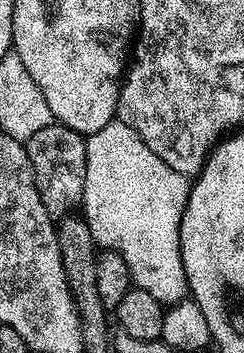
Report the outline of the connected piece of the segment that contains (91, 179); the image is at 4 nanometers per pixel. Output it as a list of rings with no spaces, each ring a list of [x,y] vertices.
[[[117,118],[104,126],[104,130],[96,130],[91,136],[85,137],[85,142],[86,173],[80,212],[88,222],[95,245],[124,258],[124,266],[128,266],[133,287],[148,290],[148,294],[152,294],[152,298],[164,306],[179,304],[188,296],[180,254],[180,222],[190,197],[191,181],[184,174],[172,170],[168,162],[156,158],[133,126]]]

